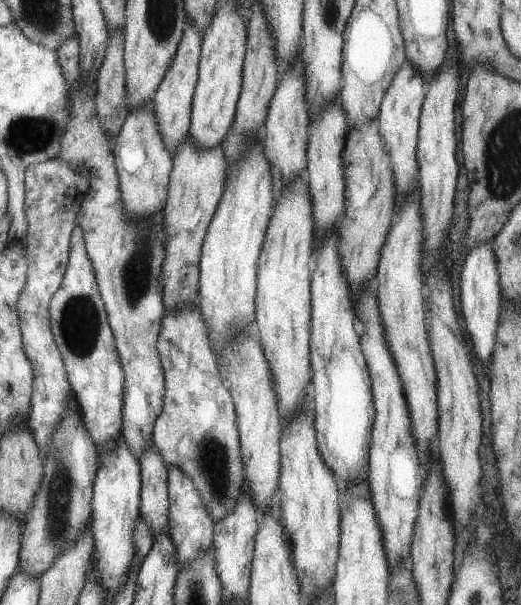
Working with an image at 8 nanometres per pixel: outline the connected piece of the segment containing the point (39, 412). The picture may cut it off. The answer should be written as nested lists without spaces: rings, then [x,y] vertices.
[[[57,156],[41,163],[27,166],[24,171],[23,198],[26,230],[24,250],[28,261],[26,278],[16,301],[23,352],[31,366],[33,384],[29,404],[31,410],[27,419],[31,438],[40,454],[45,454],[51,434],[59,418],[67,410],[67,396],[72,396],[67,382],[61,354],[53,340],[48,316],[48,303],[60,286],[70,252],[70,235],[75,226],[79,202],[88,190],[88,181],[76,174],[72,168]]]

